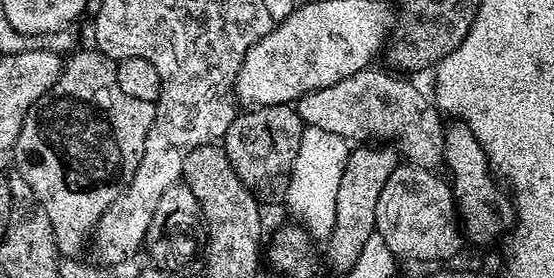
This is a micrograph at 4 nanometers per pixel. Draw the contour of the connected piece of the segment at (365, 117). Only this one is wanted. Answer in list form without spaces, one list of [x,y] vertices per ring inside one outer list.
[[[367,69],[360,73],[356,73],[352,77],[344,77],[340,81],[336,81],[336,85],[325,87],[324,89],[316,89],[312,93],[308,93],[305,97],[298,100],[296,110],[299,117],[302,119],[303,124],[305,124],[306,127],[319,127],[333,135],[341,135],[342,138],[347,141],[353,141],[353,139],[358,139],[354,141],[389,141],[395,148],[397,148],[400,152],[401,158],[405,160],[405,162],[415,163],[417,167],[428,167],[431,169],[438,169],[438,167],[441,168],[446,153],[446,134],[444,132],[444,126],[442,127],[442,122],[444,122],[442,112],[438,110],[437,106],[432,102],[431,96],[427,94],[427,92],[426,96],[416,84],[409,83],[409,81],[406,80],[409,78],[403,77],[398,73],[391,73],[389,70],[386,70],[387,72],[374,70],[375,69]]]

